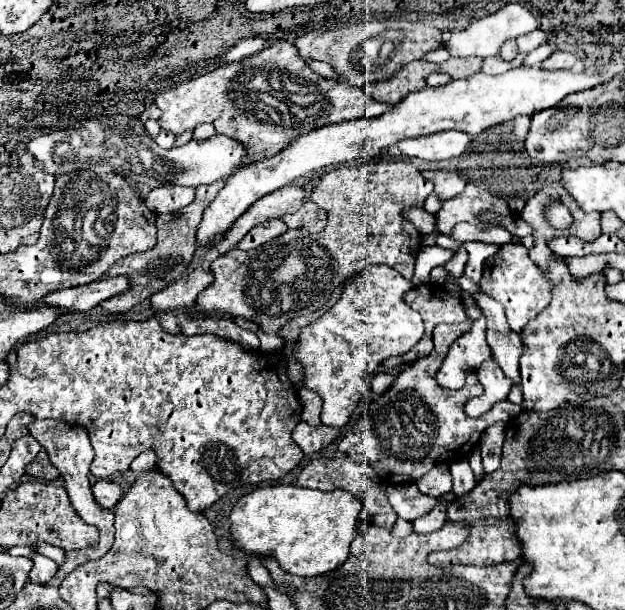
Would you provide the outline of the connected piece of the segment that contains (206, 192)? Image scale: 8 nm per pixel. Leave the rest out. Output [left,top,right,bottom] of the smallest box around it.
[100,183,224,313]

